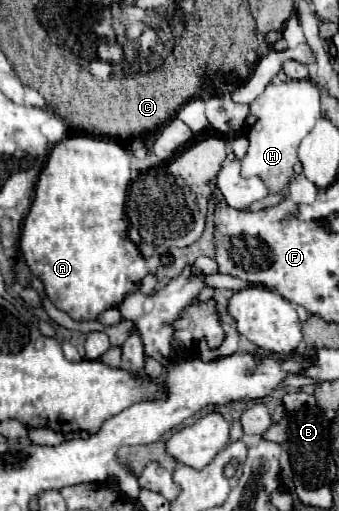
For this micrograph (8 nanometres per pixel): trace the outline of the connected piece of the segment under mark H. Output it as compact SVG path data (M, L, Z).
M273 81L251 103L251 113L257 117L257 121L247 135L249 149L241 159L241 175L259 175L265 181L269 195L279 193L295 177L293 167L299 161L299 143L321 117L319 89L311 81Z

